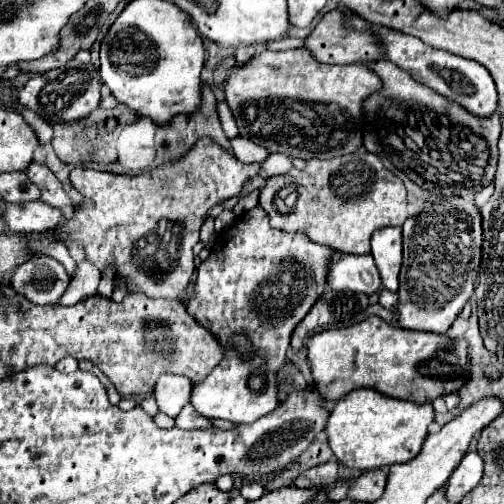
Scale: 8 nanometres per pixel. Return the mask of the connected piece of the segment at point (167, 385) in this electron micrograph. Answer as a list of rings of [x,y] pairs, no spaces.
[[[162,375],[154,391],[160,411],[174,419],[182,411],[182,407],[190,403],[190,395],[192,395],[192,383],[180,375]]]

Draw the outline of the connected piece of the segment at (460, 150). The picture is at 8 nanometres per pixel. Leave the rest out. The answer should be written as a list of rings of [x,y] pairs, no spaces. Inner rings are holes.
[[[390,61],[370,63],[372,71],[382,79],[384,87],[376,95],[370,95],[364,101],[366,129],[364,129],[364,147],[382,157],[390,159],[390,163],[408,175],[412,183],[426,189],[428,193],[438,193],[446,197],[474,197],[482,187],[492,183],[492,175],[496,173],[498,163],[498,137],[500,137],[500,115],[494,113],[490,117],[476,117],[460,107],[456,101],[442,97],[430,87],[412,79],[408,71],[396,67]]]

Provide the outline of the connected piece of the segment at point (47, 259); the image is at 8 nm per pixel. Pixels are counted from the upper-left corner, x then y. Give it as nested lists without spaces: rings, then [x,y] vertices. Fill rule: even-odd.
[[[32,255],[12,275],[12,287],[36,305],[54,305],[70,285],[70,273],[50,255]]]

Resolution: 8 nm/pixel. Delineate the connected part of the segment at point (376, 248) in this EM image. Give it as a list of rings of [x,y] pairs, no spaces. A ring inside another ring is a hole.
[[[384,227],[372,233],[372,257],[388,291],[396,291],[402,267],[402,227]]]

